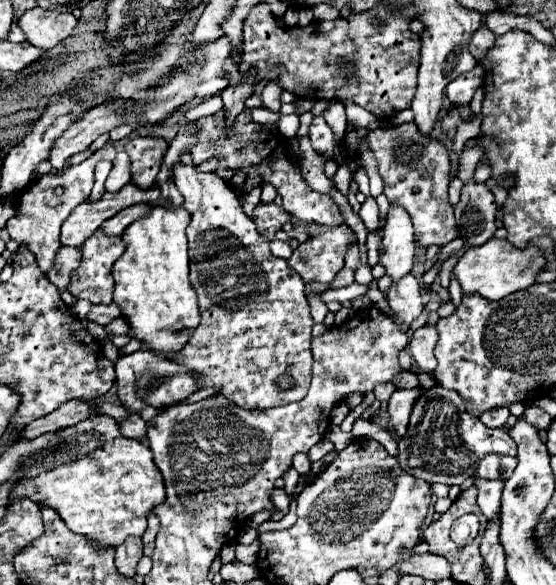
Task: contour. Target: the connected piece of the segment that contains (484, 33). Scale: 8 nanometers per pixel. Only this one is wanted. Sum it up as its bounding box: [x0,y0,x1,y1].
[469,26,495,62]

